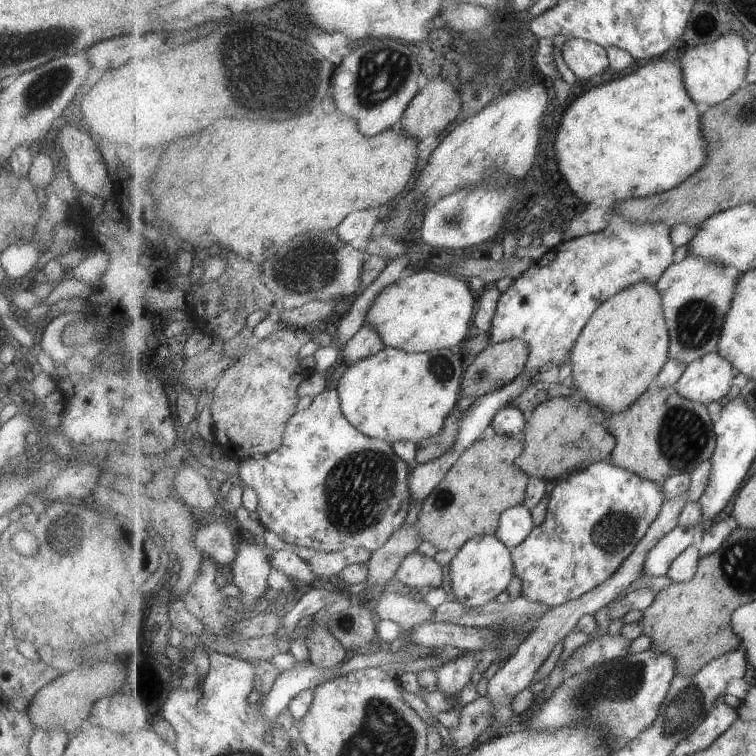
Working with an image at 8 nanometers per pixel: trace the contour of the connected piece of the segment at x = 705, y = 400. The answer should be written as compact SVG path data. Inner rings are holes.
M713 351L690 362L674 387L686 399L708 405L729 394L736 374L732 362Z

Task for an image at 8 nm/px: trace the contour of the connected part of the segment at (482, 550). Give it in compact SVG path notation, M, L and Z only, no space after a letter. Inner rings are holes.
M477 535L470 538L460 551L453 554L449 565L451 592L454 594L455 600L469 608L483 606L497 598L504 590L507 591L515 575L512 550L500 538L497 538L497 535Z

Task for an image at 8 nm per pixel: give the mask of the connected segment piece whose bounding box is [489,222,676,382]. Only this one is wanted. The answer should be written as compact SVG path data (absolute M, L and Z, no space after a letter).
M611 223L598 234L587 234L583 238L575 238L559 244L554 250L547 252L531 265L521 277L502 293L499 298L497 312L493 317L489 344L496 345L513 339L524 340L530 346L530 357L526 362L526 372L534 373L535 382L540 381L538 374L557 370L565 364L574 348L584 326L594 316L594 312L608 298L628 290L631 285L645 281L655 285L662 274L673 264L675 245L672 241L672 228L665 223L647 223L636 225Z

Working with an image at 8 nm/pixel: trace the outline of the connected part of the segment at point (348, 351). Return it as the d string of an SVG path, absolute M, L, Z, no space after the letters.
M363 325L363 328L349 340L343 349L346 366L351 366L361 359L381 352L386 347L375 327Z

